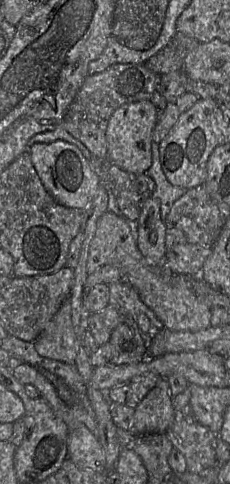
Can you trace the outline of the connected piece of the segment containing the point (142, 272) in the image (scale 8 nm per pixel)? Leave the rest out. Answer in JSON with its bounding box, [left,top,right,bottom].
[87,210,210,332]

